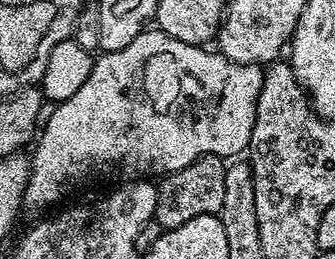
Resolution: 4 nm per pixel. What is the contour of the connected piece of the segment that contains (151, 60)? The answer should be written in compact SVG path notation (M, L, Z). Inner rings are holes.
M143 31L139 37L132 39L132 43L128 43L128 47L124 47L120 51L102 53L95 60L94 68L91 69L88 79L84 79L84 87L80 87L80 91L76 91L76 95L72 95L72 99L57 102L52 119L41 126L36 137L36 144L33 146L35 149L30 157L30 178L22 200L22 204L27 210L31 209L32 212L38 213L41 209L56 204L69 191L70 185L76 184L89 171L90 165L95 165L98 169L119 169L124 175L123 178L126 179L150 179L155 176L153 173L165 175L180 171L184 167L188 167L188 163L192 163L198 157L234 159L249 150L250 127L256 119L256 103L260 99L263 66L261 64L241 65L223 57L217 51L209 53L209 48L201 45L189 45L180 39L172 39L161 31L150 32Z

